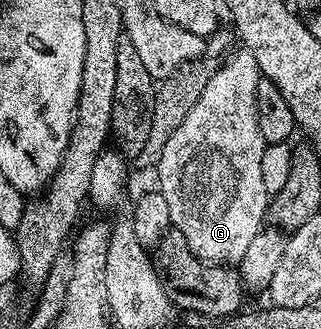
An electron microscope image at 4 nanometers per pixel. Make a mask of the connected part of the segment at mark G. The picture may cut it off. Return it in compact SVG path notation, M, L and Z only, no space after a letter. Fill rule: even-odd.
M244 47L235 49L218 64L207 87L203 87L203 95L199 95L199 103L195 103L195 107L187 111L187 119L175 127L155 166L157 181L161 184L158 185L159 191L163 199L167 199L167 207L171 211L170 226L183 231L187 247L191 247L199 260L230 267L243 259L247 246L266 224L271 200L262 174L266 143L263 135L259 135L259 115L255 115L255 87L259 87L261 78L259 63L255 63L255 55L251 55L251 51Z

